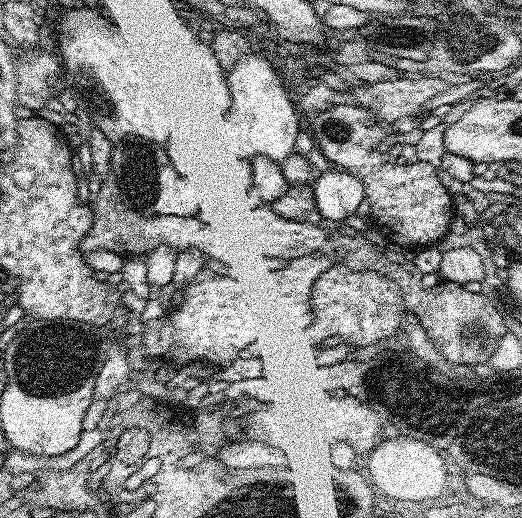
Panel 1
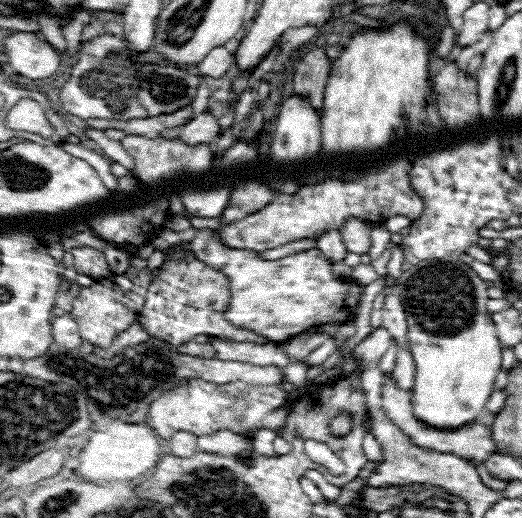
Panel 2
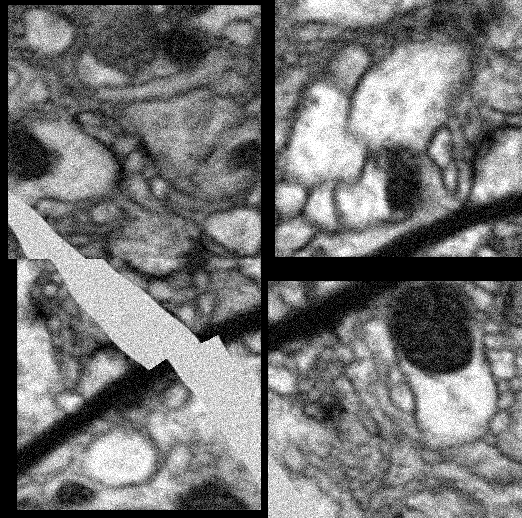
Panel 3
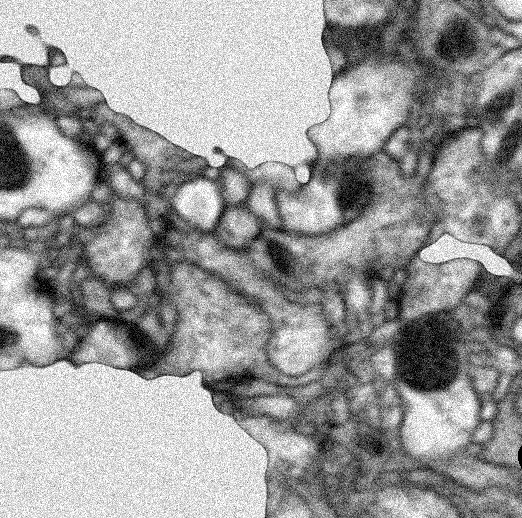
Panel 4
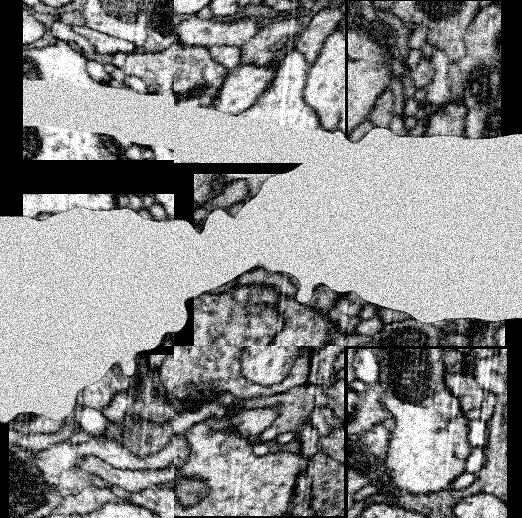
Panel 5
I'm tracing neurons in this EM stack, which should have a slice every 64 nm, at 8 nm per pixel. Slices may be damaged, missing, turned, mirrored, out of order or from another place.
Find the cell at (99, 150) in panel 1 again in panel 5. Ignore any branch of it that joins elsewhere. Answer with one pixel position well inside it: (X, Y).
(384, 111)

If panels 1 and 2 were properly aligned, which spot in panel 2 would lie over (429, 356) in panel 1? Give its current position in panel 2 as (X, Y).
(124, 345)

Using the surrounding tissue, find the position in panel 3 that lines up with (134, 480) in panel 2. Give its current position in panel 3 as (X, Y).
(136, 484)

